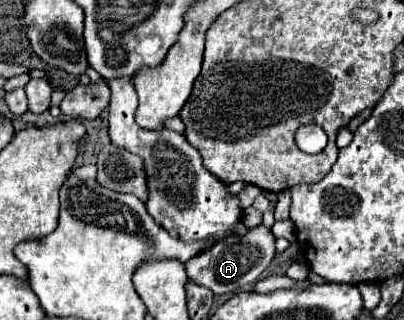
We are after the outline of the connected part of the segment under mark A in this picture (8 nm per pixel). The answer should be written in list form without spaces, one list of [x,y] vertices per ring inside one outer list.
[[[258,226],[256,230],[252,228],[244,236],[234,234],[234,236],[226,238],[226,240],[218,242],[216,246],[212,246],[212,250],[206,250],[204,254],[190,258],[184,264],[188,280],[210,288],[216,296],[220,296],[220,294],[234,294],[240,288],[256,282],[260,278],[260,274],[272,264],[272,256],[276,252],[274,240],[276,240],[274,234],[268,228],[264,228],[264,226]]]

